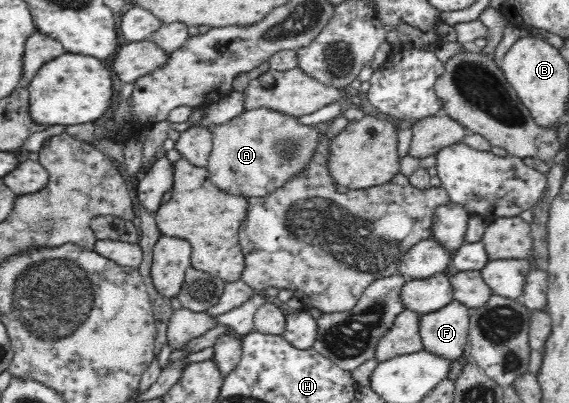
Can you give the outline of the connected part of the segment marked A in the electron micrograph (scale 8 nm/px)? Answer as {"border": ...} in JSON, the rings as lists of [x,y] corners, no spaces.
{"border":[[[266,108],[244,111],[242,115],[216,126],[211,134],[213,147],[205,167],[210,181],[224,191],[232,191],[232,195],[250,198],[270,195],[276,189],[280,189],[288,179],[298,175],[308,165],[318,145],[318,139],[322,138],[316,126],[302,125],[297,117]]]}

